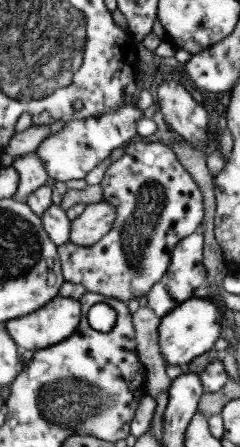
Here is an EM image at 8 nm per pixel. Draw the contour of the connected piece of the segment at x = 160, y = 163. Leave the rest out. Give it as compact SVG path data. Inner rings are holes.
M132 142L125 145L121 159L107 162L101 180L102 201L114 205L116 216L111 229L90 246L79 246L70 241L56 246L64 281L83 286L87 292L114 297L128 303L131 299L147 296L149 290L166 274L175 246L188 235L200 230L205 213L202 191L187 173L173 150L161 142Z

